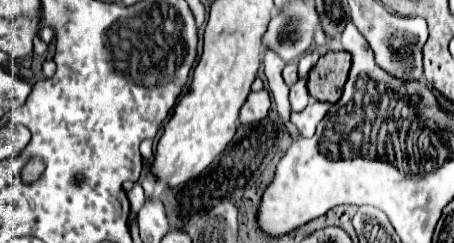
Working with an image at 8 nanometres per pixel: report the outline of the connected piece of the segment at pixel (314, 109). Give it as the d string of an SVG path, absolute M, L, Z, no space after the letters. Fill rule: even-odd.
M310 100L310 104L302 112L292 112L290 114L290 122L298 128L298 134L302 138L312 138L318 122L326 116L326 112L328 112L328 104L326 102Z

